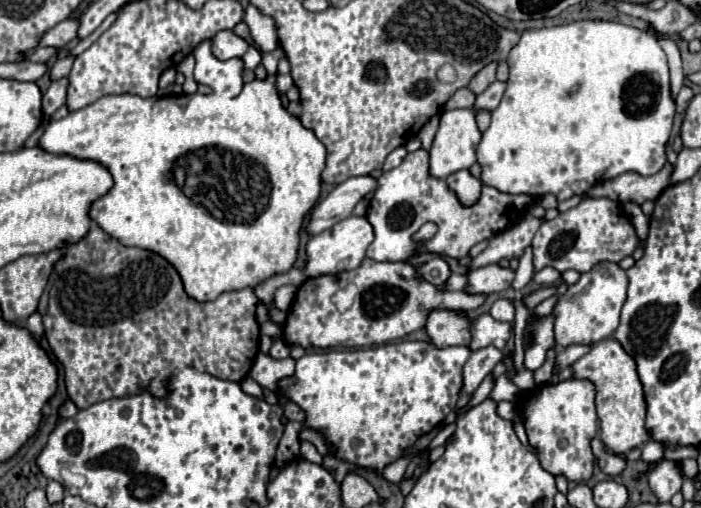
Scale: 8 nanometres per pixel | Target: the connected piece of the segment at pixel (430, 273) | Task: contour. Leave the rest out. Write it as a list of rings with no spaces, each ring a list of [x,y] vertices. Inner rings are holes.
[[[415,254],[409,258],[409,264],[413,264],[419,274],[423,274],[423,278],[427,278],[431,284],[439,286],[439,290],[445,290],[443,284],[447,282],[451,270],[447,262],[439,258],[439,254]]]

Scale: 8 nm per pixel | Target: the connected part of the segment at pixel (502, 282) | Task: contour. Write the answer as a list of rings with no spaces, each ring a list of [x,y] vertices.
[[[485,266],[483,270],[473,270],[467,278],[463,292],[467,294],[497,294],[511,286],[513,272],[501,266]]]

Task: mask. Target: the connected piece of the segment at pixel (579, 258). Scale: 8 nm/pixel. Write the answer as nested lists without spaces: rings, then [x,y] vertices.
[[[585,198],[585,200],[581,200],[581,204],[577,208],[571,208],[567,212],[559,214],[557,218],[541,224],[541,228],[537,230],[537,234],[533,238],[533,266],[535,266],[535,272],[539,272],[545,266],[553,266],[559,272],[569,270],[569,268],[573,268],[577,272],[589,272],[595,264],[605,262],[605,260],[621,262],[623,258],[631,256],[637,246],[643,246],[643,240],[637,238],[637,232],[635,232],[631,220],[627,218],[625,210],[621,208],[621,204],[611,202],[607,198]]]

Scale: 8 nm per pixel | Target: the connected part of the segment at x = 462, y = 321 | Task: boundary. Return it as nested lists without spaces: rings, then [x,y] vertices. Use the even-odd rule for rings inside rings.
[[[433,310],[427,318],[427,334],[435,346],[467,346],[471,334],[467,330],[469,318],[453,310]]]

